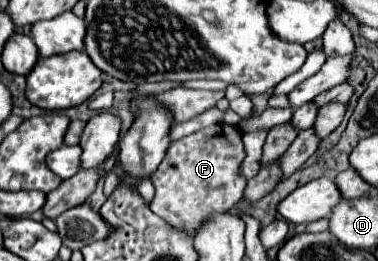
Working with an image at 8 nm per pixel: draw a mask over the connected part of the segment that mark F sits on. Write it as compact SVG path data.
M215 124L191 136L185 136L165 152L163 162L151 174L155 196L151 210L169 224L193 230L211 212L229 212L239 204L245 190L245 178L239 176L239 166L245 158L241 132L229 124Z

